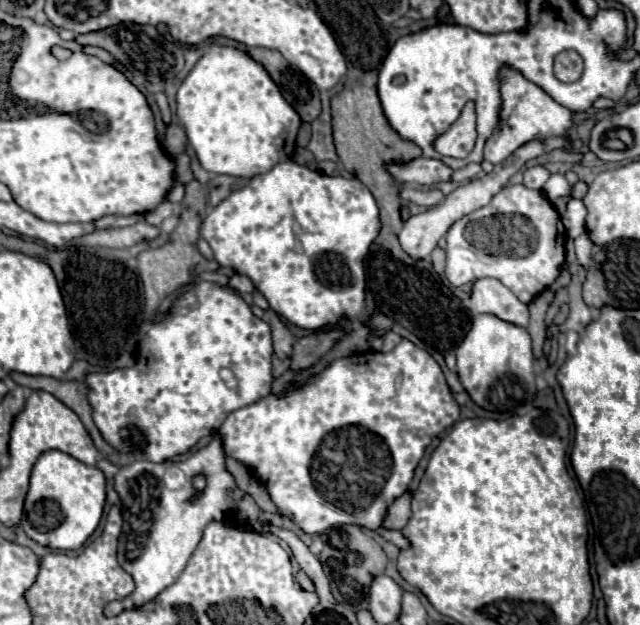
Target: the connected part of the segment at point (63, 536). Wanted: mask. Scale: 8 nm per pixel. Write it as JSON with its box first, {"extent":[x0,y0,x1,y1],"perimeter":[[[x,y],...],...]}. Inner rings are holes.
{"extent":[21,451,105,549],"perimeter":[[[45,451],[31,473],[31,485],[21,519],[23,531],[51,549],[79,549],[97,529],[105,507],[105,475],[63,451]],[[59,513],[59,519],[57,519]]]}

